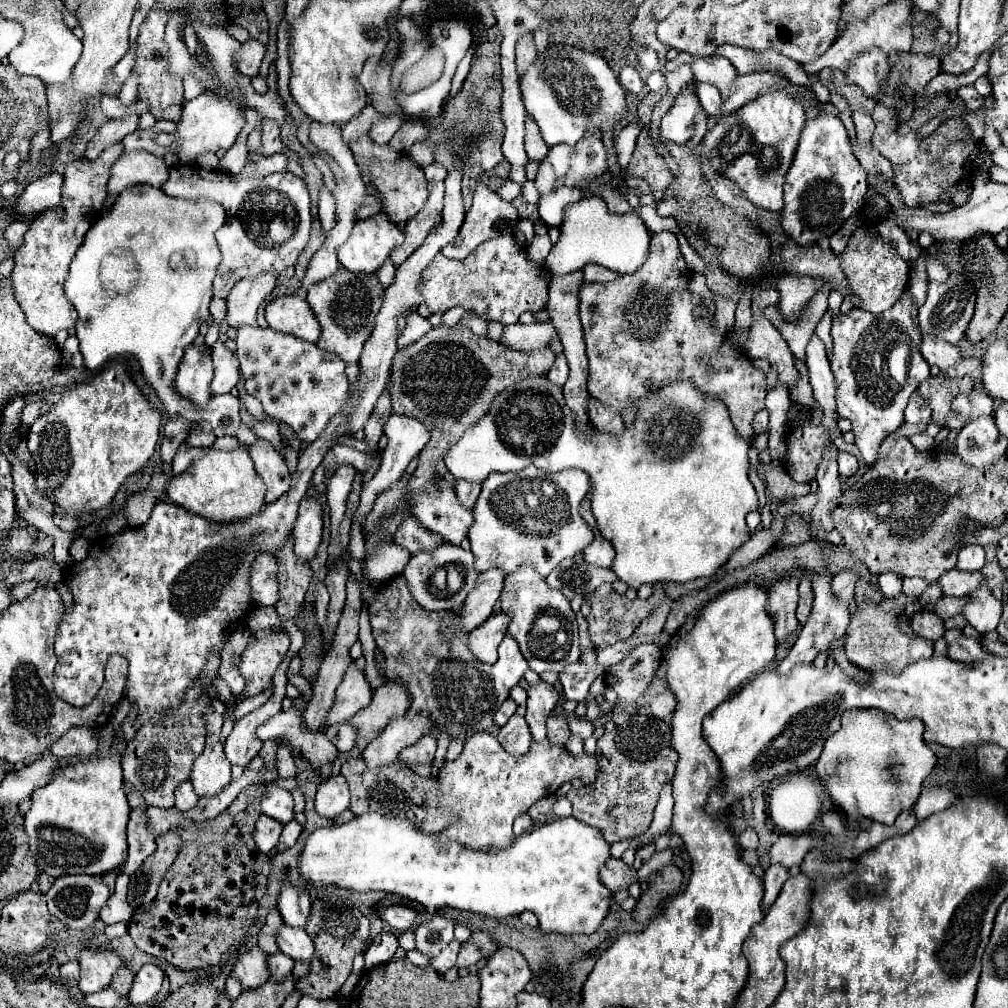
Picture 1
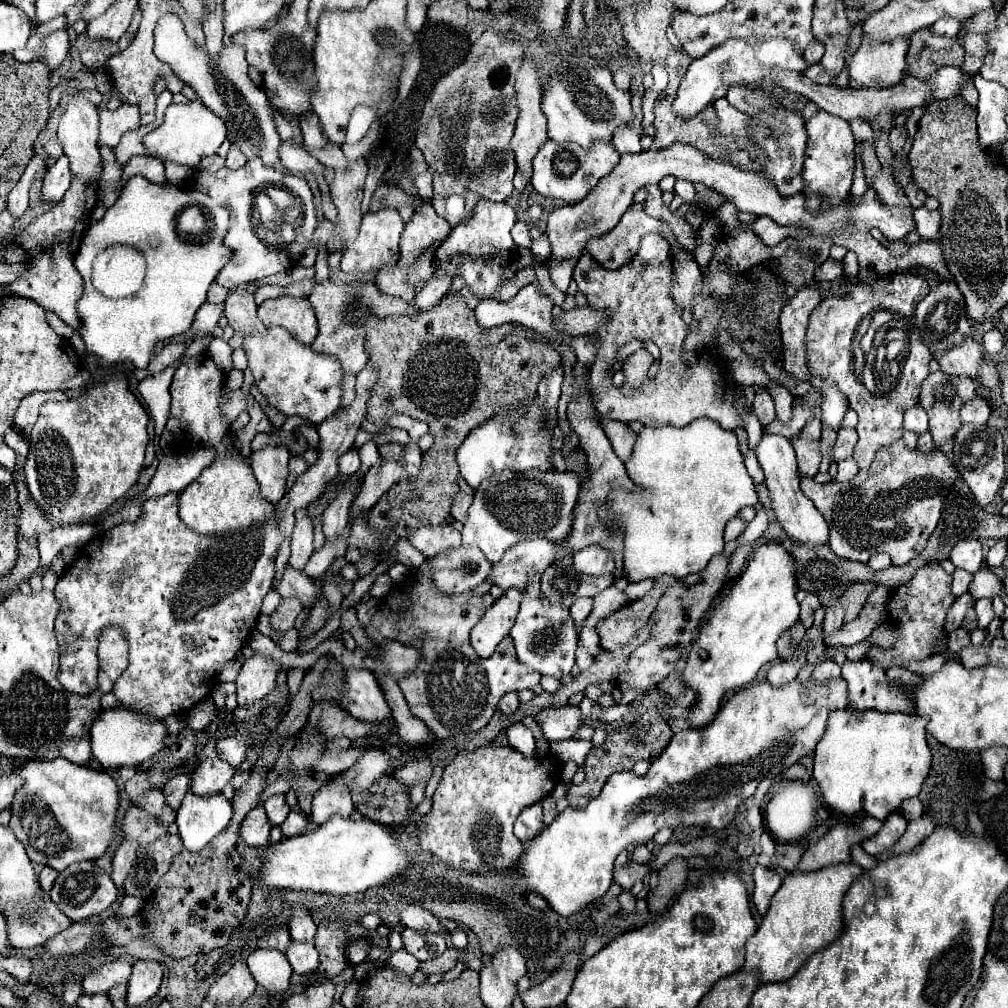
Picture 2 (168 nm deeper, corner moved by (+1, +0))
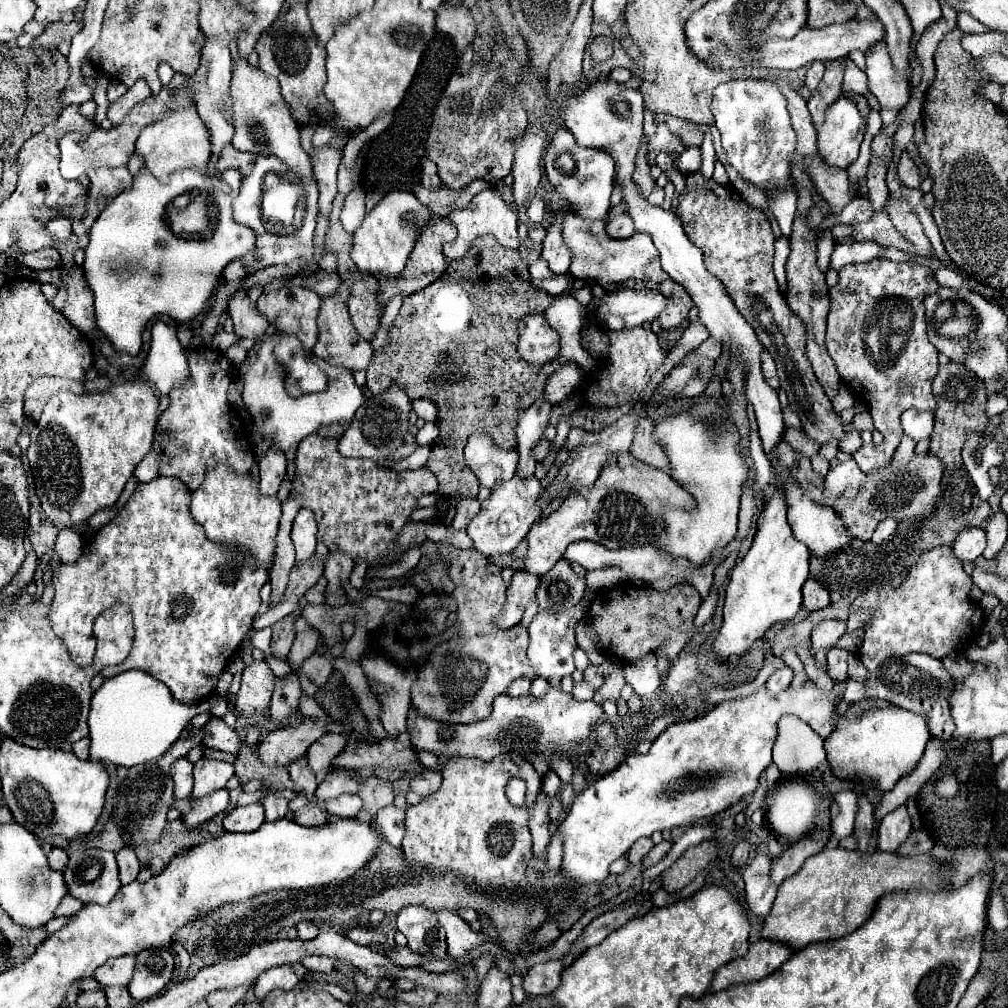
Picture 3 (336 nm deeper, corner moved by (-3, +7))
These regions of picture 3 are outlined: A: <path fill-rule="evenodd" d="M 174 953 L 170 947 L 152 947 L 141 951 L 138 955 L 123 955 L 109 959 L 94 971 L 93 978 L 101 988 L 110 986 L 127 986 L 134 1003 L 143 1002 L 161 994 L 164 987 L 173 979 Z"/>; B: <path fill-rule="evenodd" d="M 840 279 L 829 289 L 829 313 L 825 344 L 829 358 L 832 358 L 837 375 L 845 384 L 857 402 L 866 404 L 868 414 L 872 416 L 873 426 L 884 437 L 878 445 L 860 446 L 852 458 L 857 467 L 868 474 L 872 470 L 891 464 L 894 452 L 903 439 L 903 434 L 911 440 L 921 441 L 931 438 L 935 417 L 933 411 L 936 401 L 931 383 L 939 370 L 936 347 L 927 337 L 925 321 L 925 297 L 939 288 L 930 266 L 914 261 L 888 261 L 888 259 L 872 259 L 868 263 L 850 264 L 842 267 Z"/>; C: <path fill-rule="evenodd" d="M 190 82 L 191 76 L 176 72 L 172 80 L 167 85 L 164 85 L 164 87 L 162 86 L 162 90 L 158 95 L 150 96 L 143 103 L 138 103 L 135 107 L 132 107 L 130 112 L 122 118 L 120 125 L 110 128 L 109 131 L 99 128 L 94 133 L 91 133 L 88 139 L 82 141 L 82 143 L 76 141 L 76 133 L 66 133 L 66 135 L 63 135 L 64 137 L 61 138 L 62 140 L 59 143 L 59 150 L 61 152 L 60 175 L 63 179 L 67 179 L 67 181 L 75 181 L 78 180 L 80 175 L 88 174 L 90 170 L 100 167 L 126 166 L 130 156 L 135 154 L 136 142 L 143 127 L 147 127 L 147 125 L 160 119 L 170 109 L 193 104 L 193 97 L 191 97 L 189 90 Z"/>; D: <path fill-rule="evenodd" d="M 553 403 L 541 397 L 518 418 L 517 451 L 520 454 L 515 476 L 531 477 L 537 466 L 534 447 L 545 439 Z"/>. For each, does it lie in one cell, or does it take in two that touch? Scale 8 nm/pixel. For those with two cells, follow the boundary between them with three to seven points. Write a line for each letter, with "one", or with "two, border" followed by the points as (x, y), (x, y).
A: two, border (135, 956), (134, 970), (127, 985)
B: two, border (932, 411), (908, 408), (900, 416), (903, 433)
C: one
D: one

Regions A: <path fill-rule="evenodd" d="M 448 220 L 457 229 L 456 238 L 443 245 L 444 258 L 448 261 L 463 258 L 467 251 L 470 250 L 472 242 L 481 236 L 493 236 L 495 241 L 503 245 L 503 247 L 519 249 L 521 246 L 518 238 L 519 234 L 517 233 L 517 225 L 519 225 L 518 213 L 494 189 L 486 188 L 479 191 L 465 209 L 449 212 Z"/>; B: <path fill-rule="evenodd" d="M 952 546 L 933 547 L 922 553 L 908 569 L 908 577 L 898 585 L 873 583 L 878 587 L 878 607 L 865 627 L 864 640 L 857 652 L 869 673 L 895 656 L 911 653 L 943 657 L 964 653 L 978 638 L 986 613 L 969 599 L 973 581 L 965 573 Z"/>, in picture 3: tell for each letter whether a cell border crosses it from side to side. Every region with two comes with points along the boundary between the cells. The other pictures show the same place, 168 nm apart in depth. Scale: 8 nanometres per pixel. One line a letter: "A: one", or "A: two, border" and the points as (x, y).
A: one
B: one

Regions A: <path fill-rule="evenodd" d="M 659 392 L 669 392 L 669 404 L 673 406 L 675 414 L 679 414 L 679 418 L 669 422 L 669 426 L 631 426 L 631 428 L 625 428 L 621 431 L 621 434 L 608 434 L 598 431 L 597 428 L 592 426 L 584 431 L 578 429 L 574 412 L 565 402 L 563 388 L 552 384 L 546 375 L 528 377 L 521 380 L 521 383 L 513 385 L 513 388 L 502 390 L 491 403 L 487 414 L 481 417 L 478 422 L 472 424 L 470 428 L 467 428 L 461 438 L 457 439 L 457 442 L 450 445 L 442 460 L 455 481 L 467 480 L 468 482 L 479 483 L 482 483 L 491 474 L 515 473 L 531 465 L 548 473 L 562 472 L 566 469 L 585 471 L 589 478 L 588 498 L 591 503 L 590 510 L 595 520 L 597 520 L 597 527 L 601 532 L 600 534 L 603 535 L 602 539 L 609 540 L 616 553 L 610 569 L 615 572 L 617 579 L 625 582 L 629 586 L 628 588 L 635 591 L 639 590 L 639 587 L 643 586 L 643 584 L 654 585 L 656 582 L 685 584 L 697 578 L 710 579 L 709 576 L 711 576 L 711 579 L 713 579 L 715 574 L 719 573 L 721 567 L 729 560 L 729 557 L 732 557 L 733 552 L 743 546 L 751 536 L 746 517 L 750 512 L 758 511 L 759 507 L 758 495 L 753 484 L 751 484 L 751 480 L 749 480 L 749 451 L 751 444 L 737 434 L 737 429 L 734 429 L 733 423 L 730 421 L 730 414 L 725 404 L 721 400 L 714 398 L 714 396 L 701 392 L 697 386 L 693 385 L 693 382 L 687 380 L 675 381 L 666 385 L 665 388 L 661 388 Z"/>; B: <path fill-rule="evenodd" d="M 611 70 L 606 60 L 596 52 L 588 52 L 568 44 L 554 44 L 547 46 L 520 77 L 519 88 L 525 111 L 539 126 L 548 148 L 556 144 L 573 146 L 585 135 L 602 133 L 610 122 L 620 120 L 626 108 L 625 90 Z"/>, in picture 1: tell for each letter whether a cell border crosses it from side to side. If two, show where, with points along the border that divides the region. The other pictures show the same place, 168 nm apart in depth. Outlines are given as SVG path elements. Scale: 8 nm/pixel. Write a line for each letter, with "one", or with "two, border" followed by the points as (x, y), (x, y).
A: one
B: one

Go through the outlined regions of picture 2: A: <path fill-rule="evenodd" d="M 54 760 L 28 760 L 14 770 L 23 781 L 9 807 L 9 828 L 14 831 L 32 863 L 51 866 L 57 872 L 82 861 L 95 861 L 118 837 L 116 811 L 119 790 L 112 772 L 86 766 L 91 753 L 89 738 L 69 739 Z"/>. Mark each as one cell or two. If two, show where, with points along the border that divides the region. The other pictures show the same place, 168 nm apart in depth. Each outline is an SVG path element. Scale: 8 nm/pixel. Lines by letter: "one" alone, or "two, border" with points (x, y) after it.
A: two, border (60, 757), (78, 765), (85, 765)

